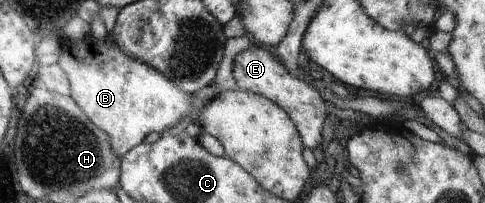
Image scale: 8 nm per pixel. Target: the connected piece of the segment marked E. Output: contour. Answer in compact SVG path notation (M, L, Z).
M250 45L244 51L238 52L232 66L232 76L236 80L238 90L248 90L275 102L286 111L296 125L304 146L312 150L318 146L322 140L322 127L328 114L325 98L322 98L316 87L291 73L278 57L268 51L268 48L260 48L258 45Z

